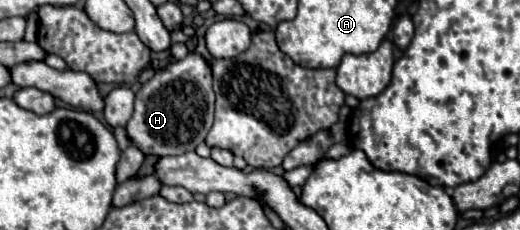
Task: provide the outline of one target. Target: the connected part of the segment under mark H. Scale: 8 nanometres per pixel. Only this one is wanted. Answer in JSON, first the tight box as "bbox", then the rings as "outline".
{"bbox":[125,53,215,157],"outline":[[[189,53],[185,59],[157,71],[155,77],[154,73],[153,68],[148,67],[139,76],[140,83],[147,83],[137,91],[135,111],[125,127],[127,137],[145,155],[163,157],[195,151],[213,127],[215,93],[211,85],[211,67],[201,55]]]}

